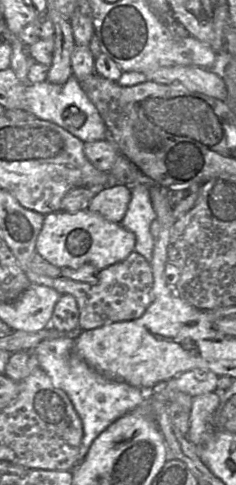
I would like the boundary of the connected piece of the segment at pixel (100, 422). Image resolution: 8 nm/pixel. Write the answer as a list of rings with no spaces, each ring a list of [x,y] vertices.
[[[61,337],[41,341],[33,348],[39,366],[48,374],[53,384],[66,392],[83,424],[83,438],[79,461],[89,451],[94,439],[110,424],[140,406],[148,390],[142,390],[125,382],[107,378],[93,369],[76,351],[75,341]]]

